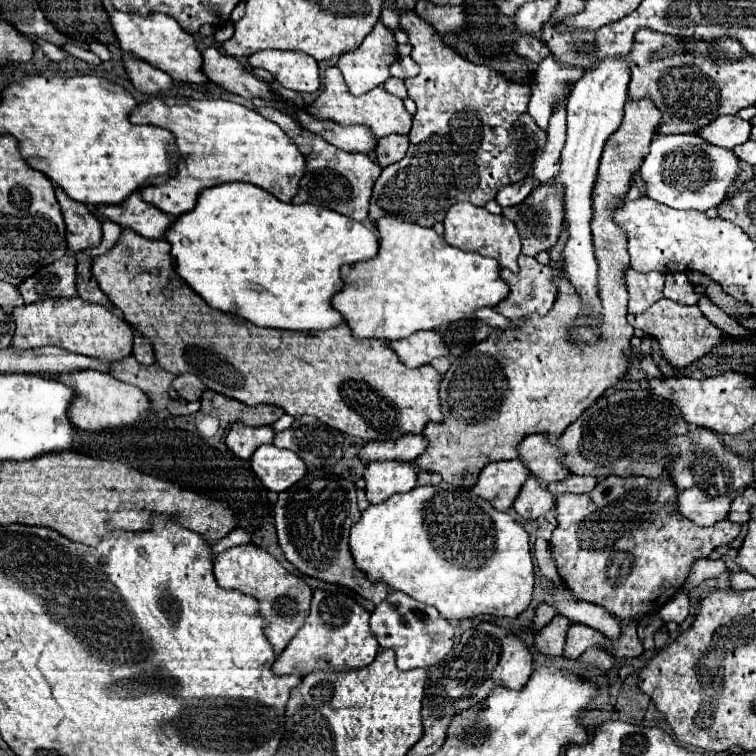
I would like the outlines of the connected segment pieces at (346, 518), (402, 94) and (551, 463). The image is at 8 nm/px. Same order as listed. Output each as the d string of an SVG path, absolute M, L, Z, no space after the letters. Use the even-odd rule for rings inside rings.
M323 472L321 476L317 474L309 478L305 476L293 488L279 494L273 518L285 558L299 572L329 584L345 586L361 594L363 598L371 600L373 604L379 604L381 600L385 600L385 596L389 596L391 590L383 582L371 584L367 574L353 564L353 554L349 552L349 530L361 518L353 482L337 474L327 474L327 482L323 484ZM355 570L357 570L357 582L355 582Z
M389 78L387 82L385 82L385 86L383 86L387 92L391 92L391 94L395 94L397 98L407 98L407 88L405 88L405 82L403 80L399 80L399 78Z
M539 434L527 436L517 446L517 452L519 452L519 460L529 468L529 474L535 476L541 484L553 480L565 480L569 476L569 470L561 466L557 442L547 440L547 436L539 436Z

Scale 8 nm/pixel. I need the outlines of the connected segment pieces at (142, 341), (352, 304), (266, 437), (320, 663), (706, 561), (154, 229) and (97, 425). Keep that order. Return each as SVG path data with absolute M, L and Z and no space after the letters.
M135 336L133 356L135 356L135 358L141 362L141 364L153 364L153 362L155 362L153 348L151 348L149 340L147 340L147 338L143 338L143 336Z
M387 216L375 224L379 234L379 252L367 262L357 262L341 268L343 290L337 292L331 300L333 308L341 312L345 324L351 328L355 338L379 338L379 340L403 340L419 330L435 330L441 324L451 324L463 318L473 318L473 312L479 308L497 306L507 294L509 288L499 276L499 264L493 258L481 256L477 252L463 252L453 248L439 236L433 228L423 228L413 222L397 220Z
M233 424L225 438L225 446L241 460L249 460L257 446L273 442L273 430L271 426L245 426L245 424Z
M315 590L311 600L311 612L301 630L277 656L273 664L273 674L299 674L307 676L313 670L359 670L377 656L379 644L375 636L369 632L369 612L361 608L351 596L335 594L325 590Z
M701 558L693 564L689 576L687 576L687 582L683 586L683 592L689 592L693 590L695 586L699 586L703 580L707 578L715 578L719 576L721 572L725 572L726 564L723 559L711 560L711 558Z
M133 192L125 204L97 206L95 216L101 220L111 220L121 228L131 228L143 238L163 238L171 226L171 218L159 208L143 202L139 192Z
M81 370L81 372L73 372L73 376L55 376L55 378L61 380L63 384L67 384L67 388L73 388L73 392L77 392L77 396L73 396L73 404L69 408L69 420L73 420L75 428L81 428L81 430L119 428L125 424L139 422L145 418L145 414L149 414L151 404L149 404L147 396L139 388L119 382L107 372Z

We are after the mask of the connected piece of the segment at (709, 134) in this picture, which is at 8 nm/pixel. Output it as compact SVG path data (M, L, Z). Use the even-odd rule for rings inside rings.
M717 116L713 124L701 128L697 136L701 136L707 144L721 148L735 148L749 140L751 124L739 116Z

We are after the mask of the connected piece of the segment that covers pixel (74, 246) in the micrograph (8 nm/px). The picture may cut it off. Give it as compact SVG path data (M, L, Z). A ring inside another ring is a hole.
M57 188L55 194L57 194L57 200L59 200L63 216L65 216L67 248L71 252L81 252L81 250L99 246L101 222L89 212L89 208L85 204L75 202L61 188Z

